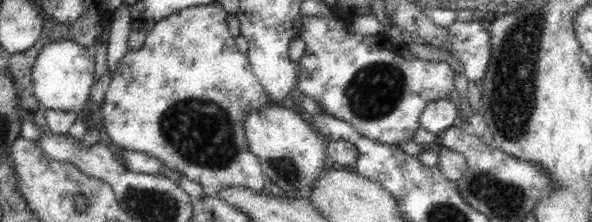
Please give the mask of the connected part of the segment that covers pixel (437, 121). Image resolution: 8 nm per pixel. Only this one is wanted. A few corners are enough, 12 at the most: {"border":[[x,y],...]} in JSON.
{"border":[[453,97],[431,102],[422,110],[420,127],[442,134],[458,123]]}

